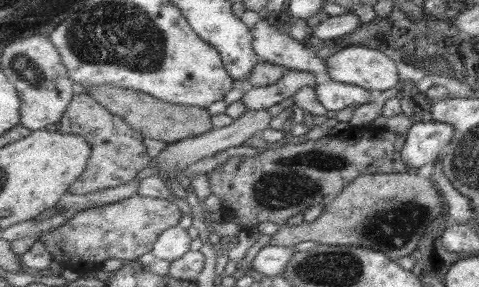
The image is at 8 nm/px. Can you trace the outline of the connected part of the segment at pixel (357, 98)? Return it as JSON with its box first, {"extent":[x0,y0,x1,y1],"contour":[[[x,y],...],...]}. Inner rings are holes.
{"extent":[314,78,374,111],"contour":[[[327,78],[318,81],[314,88],[317,101],[330,111],[370,103],[374,99],[369,90],[363,87]]]}

